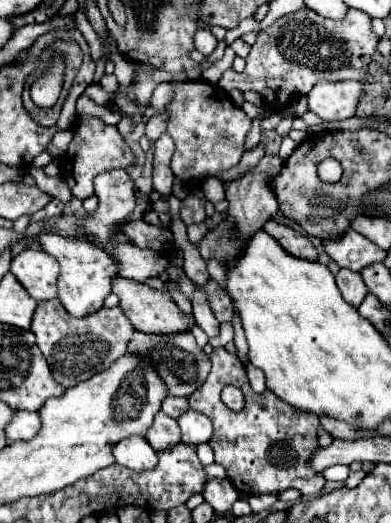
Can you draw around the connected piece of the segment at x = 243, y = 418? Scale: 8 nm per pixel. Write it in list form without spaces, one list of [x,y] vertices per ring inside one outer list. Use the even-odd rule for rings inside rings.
[[[218,347],[210,355],[212,369],[204,385],[196,389],[188,403],[192,409],[204,413],[214,423],[214,435],[230,435],[230,437],[212,437],[210,445],[214,449],[214,459],[226,469],[232,485],[246,495],[262,495],[276,493],[296,487],[304,497],[318,495],[324,487],[324,477],[314,473],[308,467],[308,457],[318,447],[316,435],[320,427],[320,419],[314,413],[300,413],[300,431],[298,431],[298,413],[290,405],[284,405],[272,391],[264,391],[256,395],[248,383],[246,369],[238,361],[234,353],[228,353],[224,347]],[[226,385],[234,385],[244,393],[246,405],[242,411],[228,409],[220,393]]]

